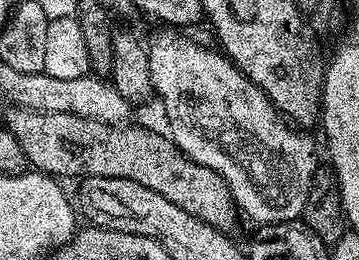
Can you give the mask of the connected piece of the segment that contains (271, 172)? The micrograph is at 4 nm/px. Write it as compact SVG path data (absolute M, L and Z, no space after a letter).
M159 28L145 42L151 84L157 98L159 94L163 101L163 110L167 113L166 129L171 141L188 158L220 174L236 207L242 213L244 210L255 224L296 221L303 213L309 184L317 169L314 144L303 135L306 133L302 129L296 128L276 110L261 88L254 86L230 58L216 49L207 50L211 48L179 34L182 33L171 28Z

